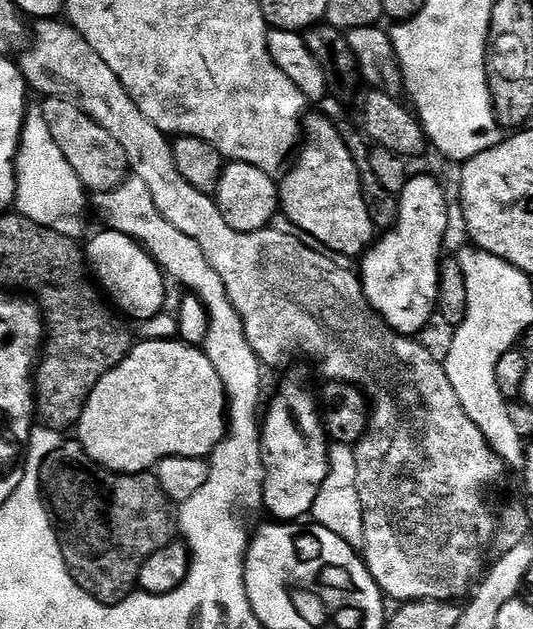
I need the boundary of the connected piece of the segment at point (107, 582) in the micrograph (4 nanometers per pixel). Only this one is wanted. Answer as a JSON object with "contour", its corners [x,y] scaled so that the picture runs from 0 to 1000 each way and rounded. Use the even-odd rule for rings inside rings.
{"contour":[[[131,698],[131,701],[122,701],[118,700],[107,711],[96,712],[77,728],[77,733],[81,733],[79,752],[75,750],[75,789],[86,798],[88,811],[99,827],[101,843],[109,847],[109,866],[116,873],[116,889],[124,893],[124,901],[135,914],[135,921],[143,921],[143,927],[154,938],[165,946],[173,946],[182,955],[191,955],[197,962],[223,962],[233,951],[246,948],[253,941],[263,901],[270,901],[278,882],[285,882],[291,876],[300,876],[300,870],[315,870],[315,863],[323,863],[336,852],[338,843],[330,809],[319,790],[308,787],[295,757],[287,750],[212,752],[210,747],[195,746],[189,739],[180,738],[178,733],[171,733],[169,725],[154,715],[154,709],[146,706],[144,700]]]}

